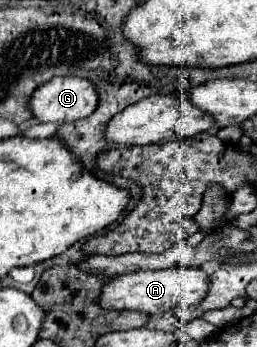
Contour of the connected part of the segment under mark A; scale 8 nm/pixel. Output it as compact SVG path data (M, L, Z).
M168 268L168 270L138 270L112 278L112 284L104 286L102 304L104 308L116 310L140 310L146 314L164 314L178 304L198 306L210 292L210 278L200 268Z

